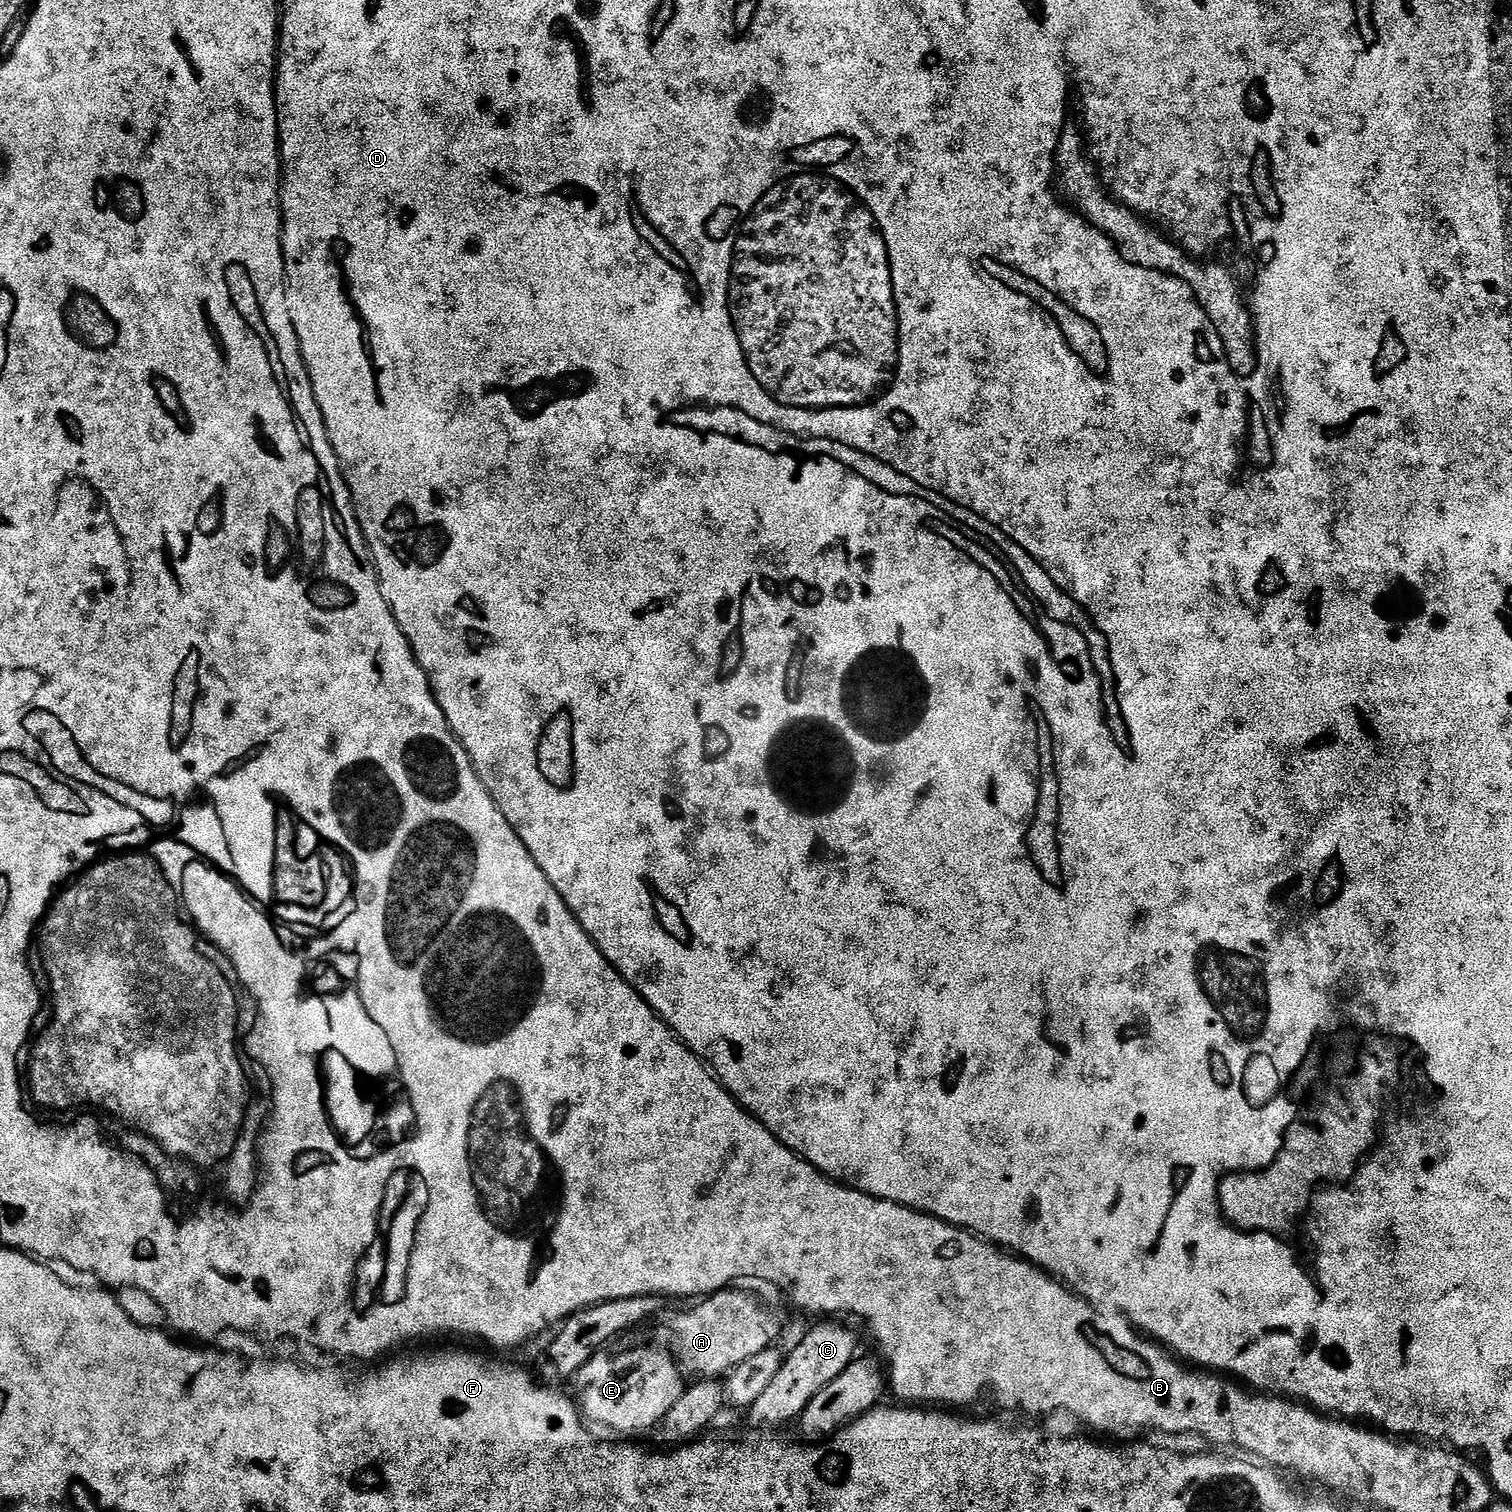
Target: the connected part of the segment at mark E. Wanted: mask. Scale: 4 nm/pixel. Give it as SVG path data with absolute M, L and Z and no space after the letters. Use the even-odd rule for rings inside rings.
M648 1340L620 1343L613 1343L607 1350L595 1352L590 1362L586 1362L574 1377L574 1384L581 1388L578 1407L583 1419L593 1429L609 1428L624 1436L620 1438L636 1438L639 1432L648 1432L652 1427L655 1429L663 1425L674 1402L682 1398L686 1380L676 1357L663 1343L651 1344ZM616 1362L625 1362L632 1368L616 1366Z

